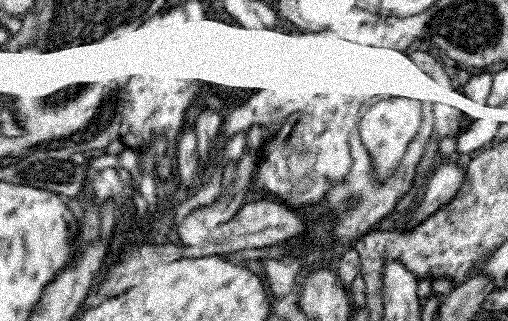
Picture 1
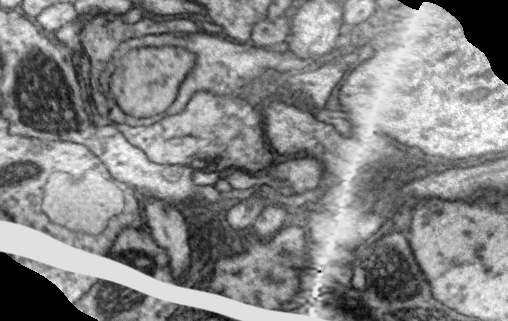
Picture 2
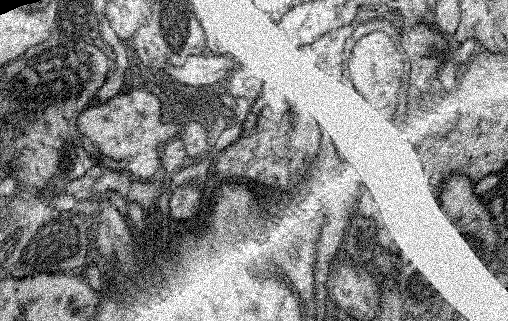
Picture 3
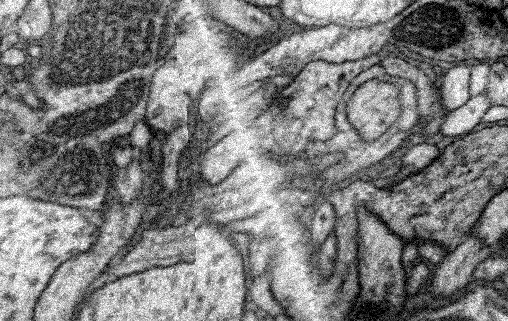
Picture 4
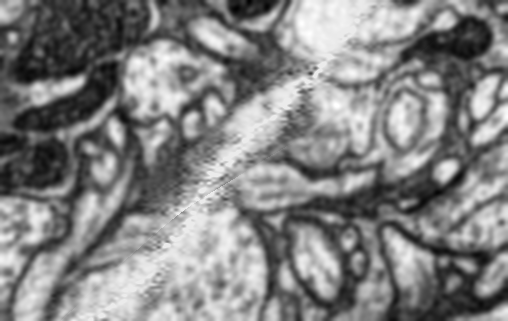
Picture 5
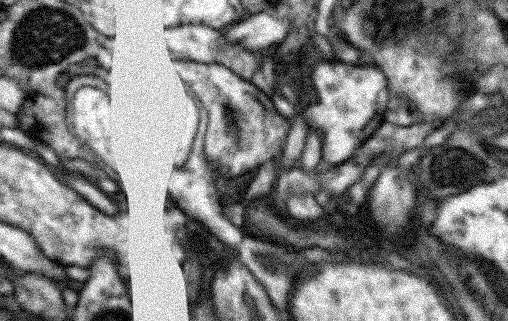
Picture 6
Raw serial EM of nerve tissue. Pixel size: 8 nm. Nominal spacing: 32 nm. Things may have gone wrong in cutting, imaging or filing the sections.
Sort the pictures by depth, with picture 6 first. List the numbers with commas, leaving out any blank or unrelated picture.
6, 3, 2, 1, 4, 5

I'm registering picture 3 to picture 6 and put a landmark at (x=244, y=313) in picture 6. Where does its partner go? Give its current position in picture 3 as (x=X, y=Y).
(x=339, y=291)

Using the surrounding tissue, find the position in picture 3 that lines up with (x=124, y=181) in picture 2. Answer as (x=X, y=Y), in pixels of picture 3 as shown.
(x=285, y=16)

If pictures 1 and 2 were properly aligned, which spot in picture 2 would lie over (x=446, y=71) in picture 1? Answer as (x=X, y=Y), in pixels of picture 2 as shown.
(x=87, y=79)

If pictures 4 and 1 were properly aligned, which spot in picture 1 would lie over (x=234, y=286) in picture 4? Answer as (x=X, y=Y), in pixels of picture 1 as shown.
(x=257, y=302)

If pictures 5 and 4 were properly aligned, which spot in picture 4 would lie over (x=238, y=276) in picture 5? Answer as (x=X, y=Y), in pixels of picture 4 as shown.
(x=216, y=289)

